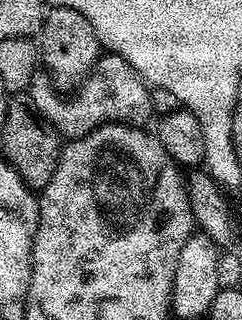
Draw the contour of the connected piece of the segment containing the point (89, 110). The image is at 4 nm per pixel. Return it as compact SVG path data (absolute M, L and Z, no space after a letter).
M109 53L103 54L98 62L94 64L89 75L81 80L78 92L71 99L61 99L52 88L52 80L49 74L38 73L30 82L28 94L32 105L44 117L44 121L48 121L50 126L58 132L63 140L82 139L88 133L92 133L98 127L103 127L106 123L130 123L133 115L143 107L150 106L150 90L151 88L140 78L137 73L118 55Z

